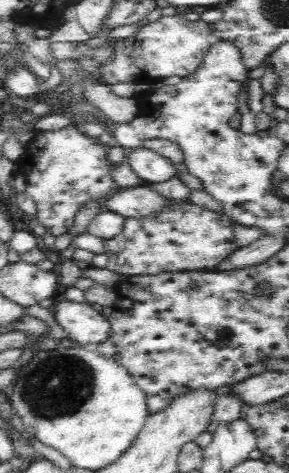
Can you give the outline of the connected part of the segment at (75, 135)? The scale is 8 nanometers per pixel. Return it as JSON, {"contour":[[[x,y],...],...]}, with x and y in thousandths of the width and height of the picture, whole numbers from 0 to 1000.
{"contour":[[[256,262],[190,279],[131,277],[114,296],[76,311],[83,326],[55,340],[55,347],[69,351],[69,364],[90,376],[97,393],[90,406],[125,431],[128,465],[156,478],[163,490],[194,501],[270,482],[263,452],[294,427],[360,421],[388,397],[401,397],[381,370],[381,345],[367,338],[374,311],[304,290],[277,268]]]}

